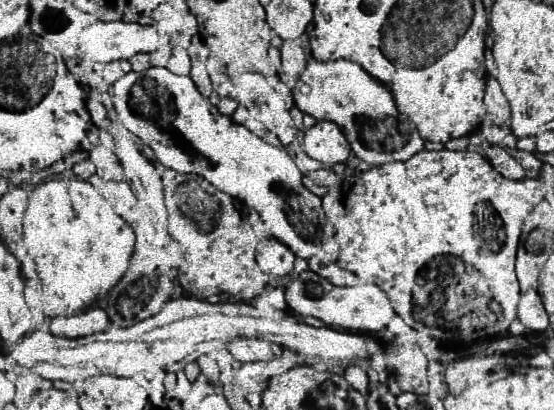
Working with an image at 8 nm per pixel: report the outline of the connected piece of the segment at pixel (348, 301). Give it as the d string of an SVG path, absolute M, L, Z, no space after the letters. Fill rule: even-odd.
M308 269L290 279L290 283L286 285L286 301L288 307L292 307L302 317L316 317L326 325L334 325L354 333L378 333L394 317L386 293L382 293L382 289L378 289L376 285L358 283L354 287L336 287Z

